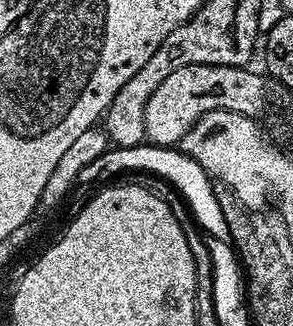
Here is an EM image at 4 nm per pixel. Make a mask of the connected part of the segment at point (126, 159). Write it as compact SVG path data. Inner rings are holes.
M153 145L108 149L99 159L92 161L92 165L80 169L77 186L81 188L88 186L89 183L99 182L98 184L101 184L103 181L113 180L110 178L120 174L121 171L131 171L131 173L149 171L150 174L158 176L159 179L167 179L184 196L191 213L194 214L194 220L198 222L199 227L206 235L224 240L230 239L228 222L224 219L224 212L220 209L216 193L213 192L213 186L210 184L205 169L185 152L174 147L156 147Z

